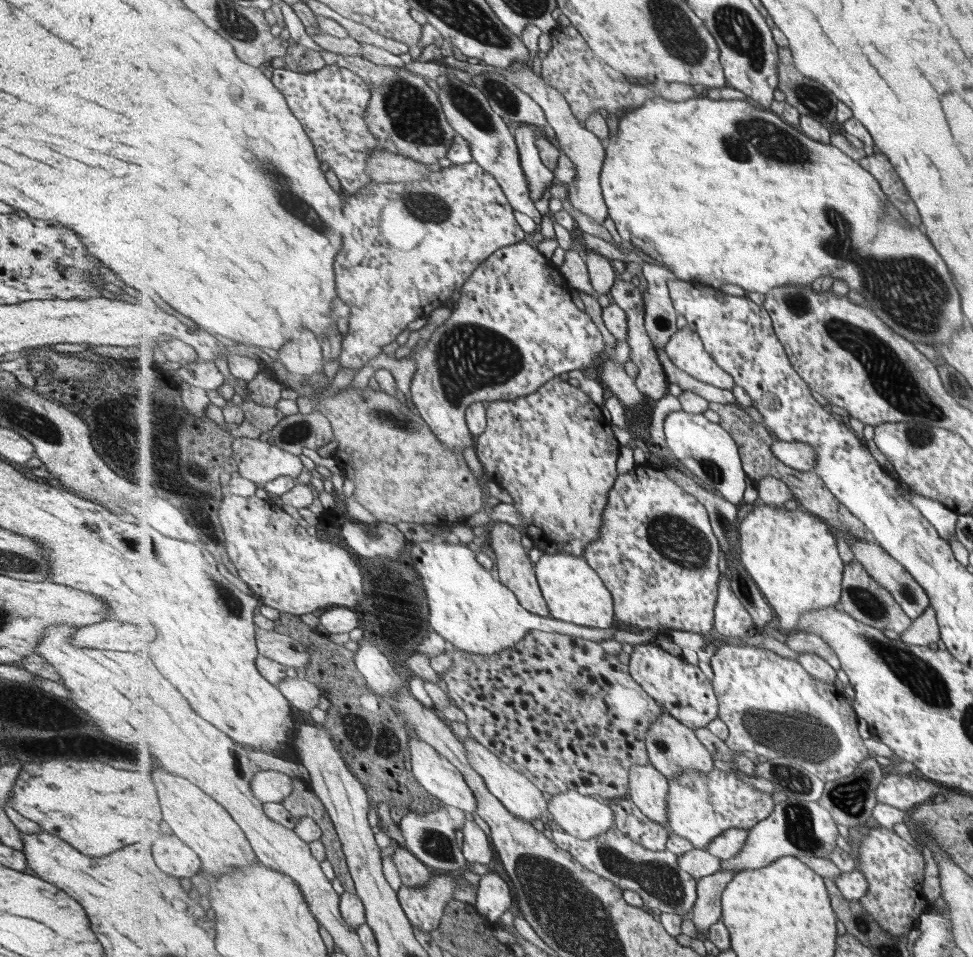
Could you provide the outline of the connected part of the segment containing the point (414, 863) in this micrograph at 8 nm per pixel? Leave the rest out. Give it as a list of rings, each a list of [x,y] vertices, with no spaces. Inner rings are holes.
[[[404,846],[397,847],[391,857],[405,886],[424,887],[431,877],[437,875],[436,870],[428,867],[419,858],[415,858]]]

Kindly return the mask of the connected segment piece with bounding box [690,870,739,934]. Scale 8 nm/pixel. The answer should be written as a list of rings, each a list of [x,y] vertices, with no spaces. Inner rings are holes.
[[[719,871],[698,881],[698,899],[690,919],[698,931],[705,934],[722,919],[723,893],[727,885],[738,875],[737,871]]]

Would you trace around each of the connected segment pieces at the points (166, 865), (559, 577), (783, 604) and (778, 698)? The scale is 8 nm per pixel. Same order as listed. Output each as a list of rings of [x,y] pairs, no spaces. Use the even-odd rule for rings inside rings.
[[[163,836],[155,844],[155,860],[159,866],[179,878],[193,878],[201,870],[201,858],[177,836]]]
[[[568,552],[544,553],[536,563],[536,572],[553,617],[591,628],[606,629],[617,625],[614,596],[584,557]]]
[[[763,503],[742,518],[739,522],[739,534],[741,534],[741,560],[776,611],[781,631],[787,633],[797,631],[798,624],[806,612],[838,606],[842,599],[846,564],[843,564],[837,548],[837,536],[825,520],[812,513],[787,510],[781,506],[769,507]]]
[[[727,642],[718,648],[712,658],[714,670],[713,688],[719,700],[719,719],[729,728],[729,738],[725,744],[733,751],[750,752],[769,759],[777,759],[779,755],[795,754],[795,758],[803,761],[825,762],[831,760],[831,780],[843,778],[841,774],[853,774],[859,763],[869,757],[869,750],[859,736],[859,720],[853,705],[847,702],[837,686],[823,683],[815,677],[797,659],[779,656],[762,646]]]

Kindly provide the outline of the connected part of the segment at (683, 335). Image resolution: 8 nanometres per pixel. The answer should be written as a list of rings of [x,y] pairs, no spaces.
[[[691,327],[679,329],[665,346],[670,359],[691,376],[713,386],[733,390],[734,376],[706,350],[703,340]]]

